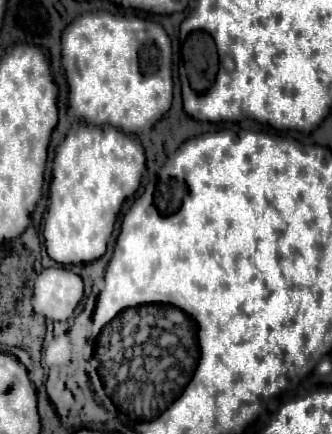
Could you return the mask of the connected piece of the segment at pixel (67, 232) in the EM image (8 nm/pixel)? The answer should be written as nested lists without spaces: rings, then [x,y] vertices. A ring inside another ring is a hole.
[[[78,125],[56,149],[50,205],[44,215],[44,243],[60,265],[92,263],[106,253],[116,215],[128,195],[134,195],[146,169],[144,149],[112,125]]]

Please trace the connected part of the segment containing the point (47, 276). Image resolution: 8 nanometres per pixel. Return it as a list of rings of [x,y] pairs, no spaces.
[[[62,267],[44,269],[34,285],[32,307],[46,321],[66,321],[82,299],[82,279]]]

